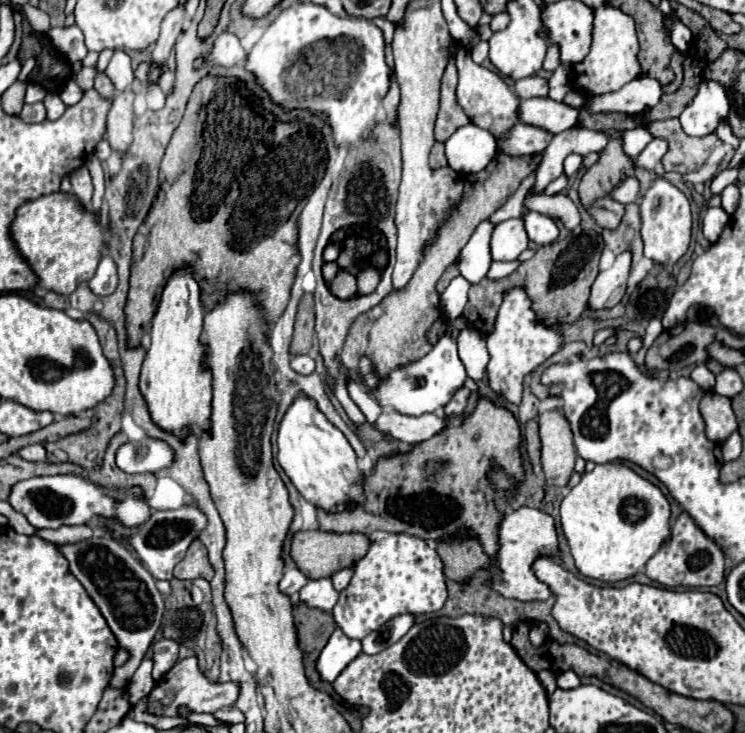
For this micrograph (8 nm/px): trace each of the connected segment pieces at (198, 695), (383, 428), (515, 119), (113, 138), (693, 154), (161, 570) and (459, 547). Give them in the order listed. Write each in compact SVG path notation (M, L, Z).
M185 658L181 662L177 662L159 684L155 684L155 688L149 694L149 712L153 714L161 714L161 716L175 716L179 706L187 706L193 712L207 712L207 714L215 714L221 708L233 708L233 704L239 698L239 684L235 682L211 682L199 668L197 668L197 658Z
M383 412L377 420L375 426L379 432L389 432L393 438L409 442L409 444L419 444L429 440L431 436L437 436L447 428L447 418L433 412L433 414L423 414L423 416L403 416L399 412Z
M461 48L457 54L457 70L459 70L457 102L473 124L489 130L493 136L503 136L503 132L511 130L511 124L521 122L519 120L519 98L509 90L509 86L495 72L475 64L467 48Z
M131 90L117 92L107 116L107 140L119 154L125 154L133 140L133 98Z
M677 118L661 120L661 122L647 122L645 130L657 138L667 140L669 144L661 160L665 172L679 172L679 174L693 172L705 164L705 160L717 146L723 144L715 132L701 138L685 134Z
M185 504L179 510L157 510L143 526L139 526L133 532L131 544L137 552L137 556L141 558L143 566L157 580L171 580L175 564L179 564L183 560L187 548L199 536L199 532L203 532L203 528L207 528L207 516L195 504Z
M471 538L465 542L439 542L439 556L445 564L445 576L449 580L455 580L459 584L467 584L471 580L471 576L475 576L477 572L483 572L483 568L487 568L487 564L491 564L489 556L481 550L481 544Z

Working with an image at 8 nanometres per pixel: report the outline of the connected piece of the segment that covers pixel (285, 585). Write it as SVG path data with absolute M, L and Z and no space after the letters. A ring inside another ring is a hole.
M289 568L285 572L285 576L281 578L281 582L279 582L279 590L283 594L289 594L291 596L291 594L299 592L307 582L309 582L309 578L299 568Z

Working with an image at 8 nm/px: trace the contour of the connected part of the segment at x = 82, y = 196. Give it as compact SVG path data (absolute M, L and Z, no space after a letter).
M83 164L83 166L77 168L69 178L71 178L71 184L73 184L73 194L75 194L85 206L89 206L89 204L91 204L93 186L91 186L91 176L89 176L87 166Z

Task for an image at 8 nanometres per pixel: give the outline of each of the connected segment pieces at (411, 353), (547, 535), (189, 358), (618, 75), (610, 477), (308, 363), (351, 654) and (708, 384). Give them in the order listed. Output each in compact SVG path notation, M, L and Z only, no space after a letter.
M497 154L489 166L483 172L477 174L465 174L463 184L463 202L453 210L447 224L441 228L437 242L425 252L425 260L419 264L419 268L413 274L413 280L397 292L391 292L381 304L371 308L369 312L361 314L345 340L345 346L341 350L341 362L351 372L355 382L359 380L359 372L355 372L355 360L359 360L359 352L367 352L371 360L375 360L375 374L387 376L391 368L399 368L399 364L411 364L419 360L419 356L425 356L433 346L427 340L427 332L431 330L431 324L441 318L441 306L439 306L439 292L437 292L437 280L447 270L453 260L457 262L461 248L467 244L469 236L473 234L475 226L489 218L495 210L499 210L509 196L515 194L519 184L527 178L531 170L535 170L537 160L531 156L503 156Z
M517 508L503 514L503 522L499 528L501 538L501 550L497 554L499 568L497 578L499 582L491 582L491 588L503 594L505 598L517 598L517 600L547 600L553 596L553 592L537 580L535 572L531 572L531 564L535 562L535 556L557 556L561 558L559 540L557 540L557 528L553 516L535 510L535 508Z
M183 264L169 276L157 304L151 322L151 346L145 354L139 382L153 422L179 438L185 436L185 428L191 424L195 424L199 432L209 428L211 368L205 364L207 346L201 342L203 318L205 306L201 302L201 286L193 276L193 268Z
M603 4L595 8L591 52L583 62L573 66L571 86L577 86L587 96L619 90L623 84L627 84L629 80L641 74L637 54L639 54L639 42L635 32L635 20L631 20L631 16L627 16L625 12L619 12L619 8L611 8L609 4Z
M597 464L561 502L563 534L579 572L601 582L621 582L637 574L671 536L669 502L663 492L623 464Z
M295 356L293 360L291 360L291 368L295 370L295 372L299 372L299 374L313 374L313 370L315 370L315 360L311 360L309 356Z
M335 628L335 632L331 634L327 646L319 656L317 670L325 682L333 682L359 654L361 642L347 638L341 628Z
M697 364L697 368L691 372L691 380L695 380L703 390L711 390L715 384L715 374L705 364Z

